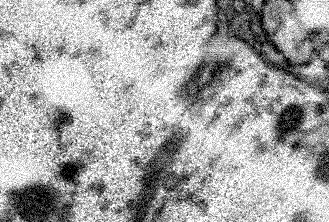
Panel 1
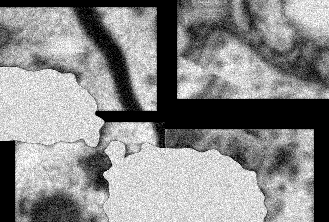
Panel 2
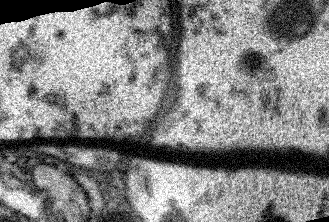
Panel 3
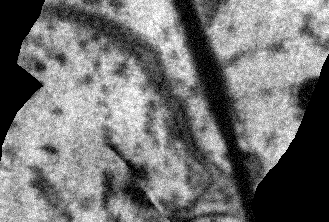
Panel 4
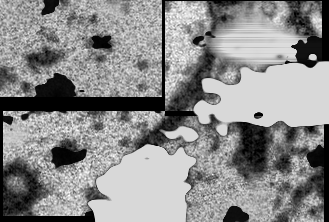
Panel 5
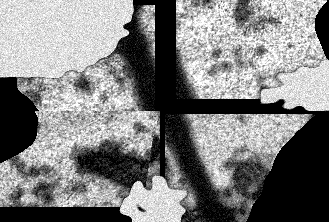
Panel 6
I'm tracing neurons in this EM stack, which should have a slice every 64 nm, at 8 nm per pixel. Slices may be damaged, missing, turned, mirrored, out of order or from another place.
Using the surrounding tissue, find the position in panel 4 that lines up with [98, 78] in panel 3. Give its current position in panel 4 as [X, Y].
[88, 115]

